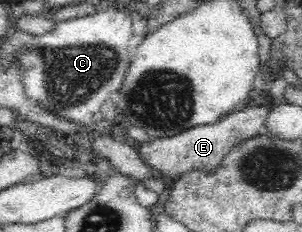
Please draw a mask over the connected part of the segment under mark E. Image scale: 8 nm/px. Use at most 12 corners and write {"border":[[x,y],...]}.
{"border":[[275,103],[141,142],[160,183],[212,170],[238,141],[265,132]]}

